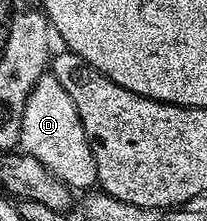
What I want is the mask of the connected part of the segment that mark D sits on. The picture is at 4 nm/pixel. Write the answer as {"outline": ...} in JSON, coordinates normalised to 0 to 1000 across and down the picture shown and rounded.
{"outline":[[[246,330],[198,339],[135,430],[106,511],[92,661],[111,697],[193,729],[324,846],[444,855],[469,842],[454,710],[415,602],[396,584],[377,493],[357,493],[357,457],[338,457],[338,421],[300,403],[280,348],[261,348]]]}

